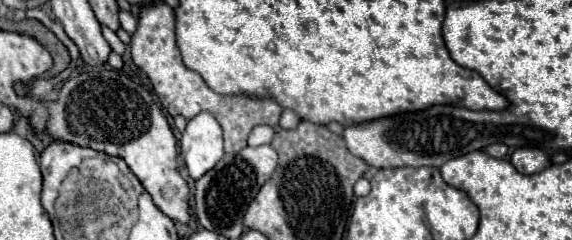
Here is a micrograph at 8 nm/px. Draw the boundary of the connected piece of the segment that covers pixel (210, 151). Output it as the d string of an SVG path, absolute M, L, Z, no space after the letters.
M203 111L195 115L181 137L181 155L187 155L187 169L193 179L203 177L223 157L223 135L217 119Z

